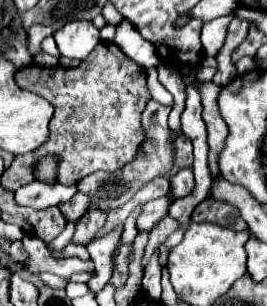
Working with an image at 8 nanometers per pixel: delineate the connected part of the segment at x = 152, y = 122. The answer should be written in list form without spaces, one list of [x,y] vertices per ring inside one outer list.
[[[150,100],[146,104],[146,110],[142,112],[142,128],[144,128],[144,140],[140,144],[140,150],[136,152],[134,160],[128,162],[124,168],[116,170],[116,172],[94,172],[88,174],[86,178],[82,178],[78,182],[78,192],[86,194],[90,198],[90,208],[100,208],[104,206],[106,200],[130,200],[144,184],[148,184],[150,180],[164,176],[170,172],[172,164],[174,164],[174,144],[170,142],[170,128],[168,128],[168,114],[170,114],[170,106],[164,106],[156,100]]]

